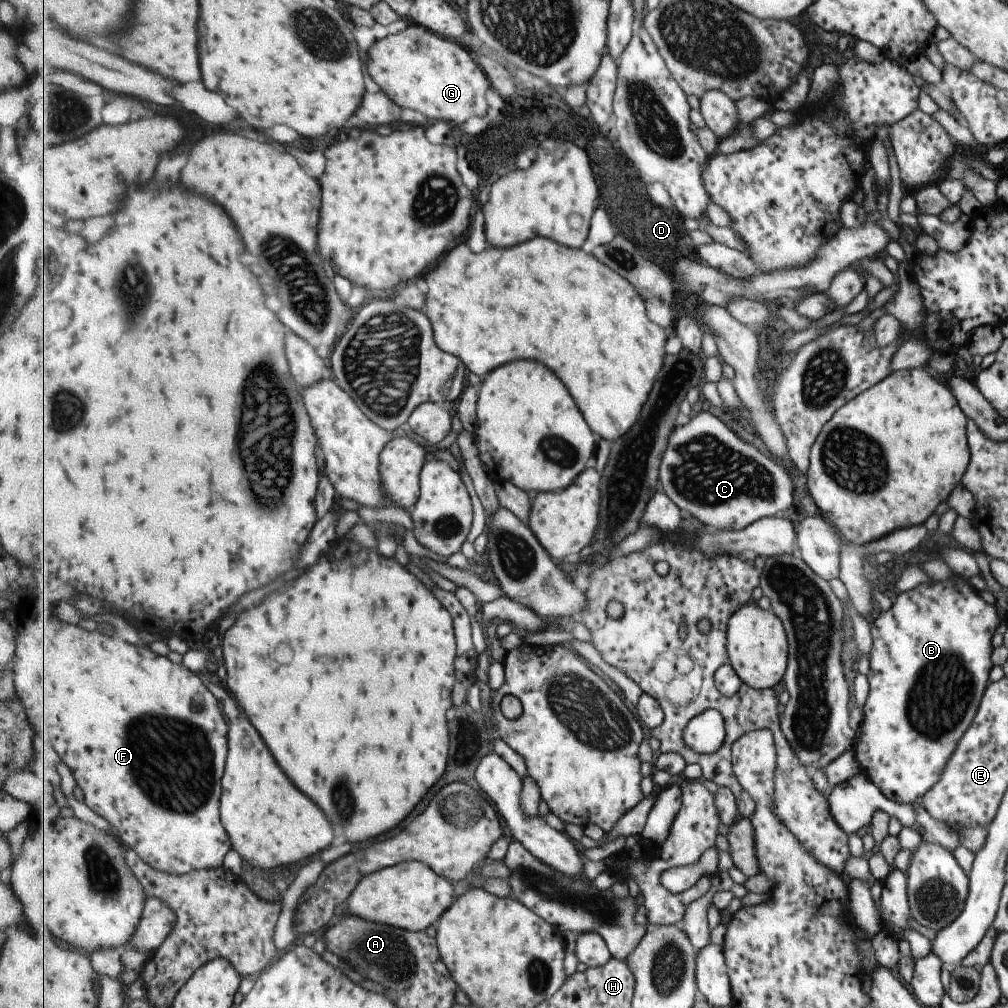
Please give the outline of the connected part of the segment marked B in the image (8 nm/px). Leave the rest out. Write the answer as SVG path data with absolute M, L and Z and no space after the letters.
M953 575L943 581L925 581L914 586L911 590L897 593L895 602L886 611L881 611L879 616L869 624L872 645L869 654L869 670L866 674L868 680L868 695L862 706L862 721L860 722L856 745L853 747L856 761L860 765L860 770L866 777L876 784L881 794L891 802L902 805L903 803L913 802L921 798L938 781L945 762L953 752L959 737L972 721L977 707L979 706L983 691L988 685L987 676L992 667L990 654L992 653L991 636L995 633L995 628L999 626L1000 618L994 603L986 603L978 595L978 592L962 577Z

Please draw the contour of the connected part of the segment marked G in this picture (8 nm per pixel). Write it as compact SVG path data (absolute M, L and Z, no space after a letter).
M413 24L397 34L388 34L377 39L368 50L367 72L381 90L400 108L410 108L417 112L425 112L429 118L449 120L453 124L463 124L469 118L487 114L487 90L489 80L483 70L477 66L473 56L461 48L457 42L434 33L423 25Z

